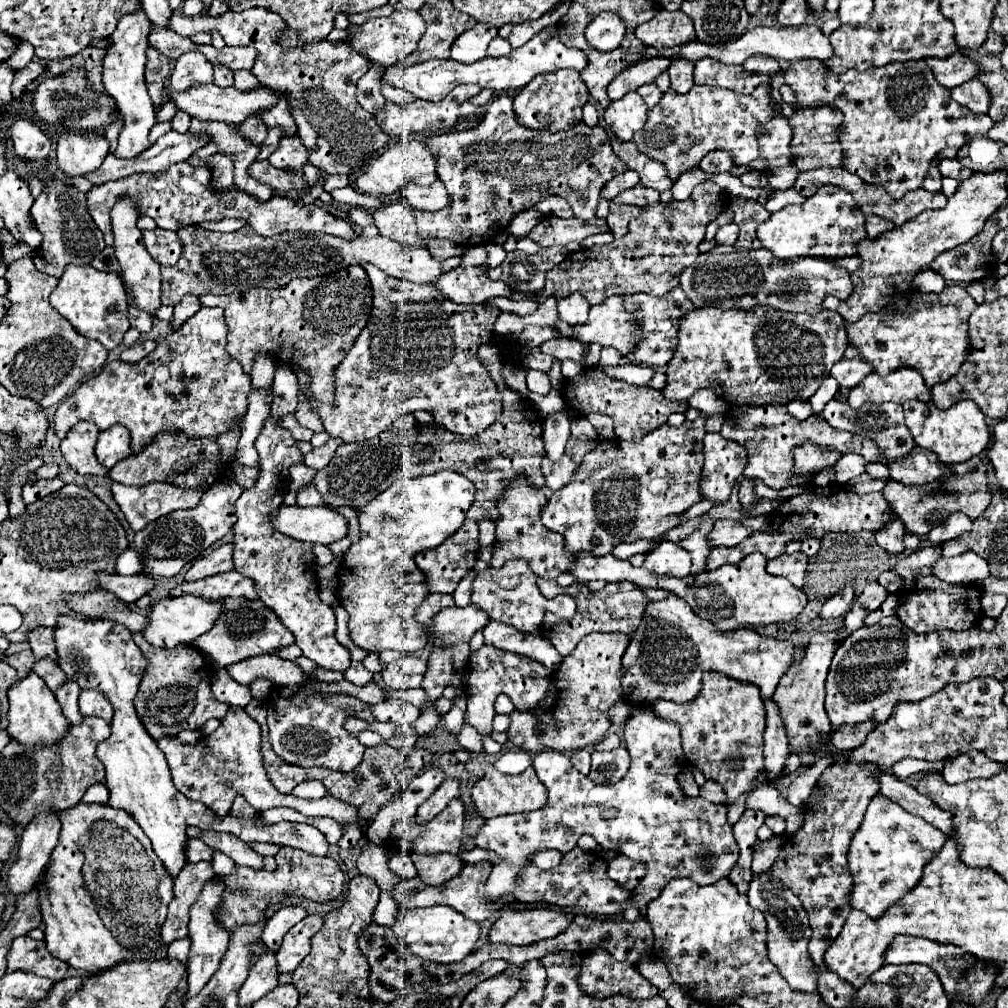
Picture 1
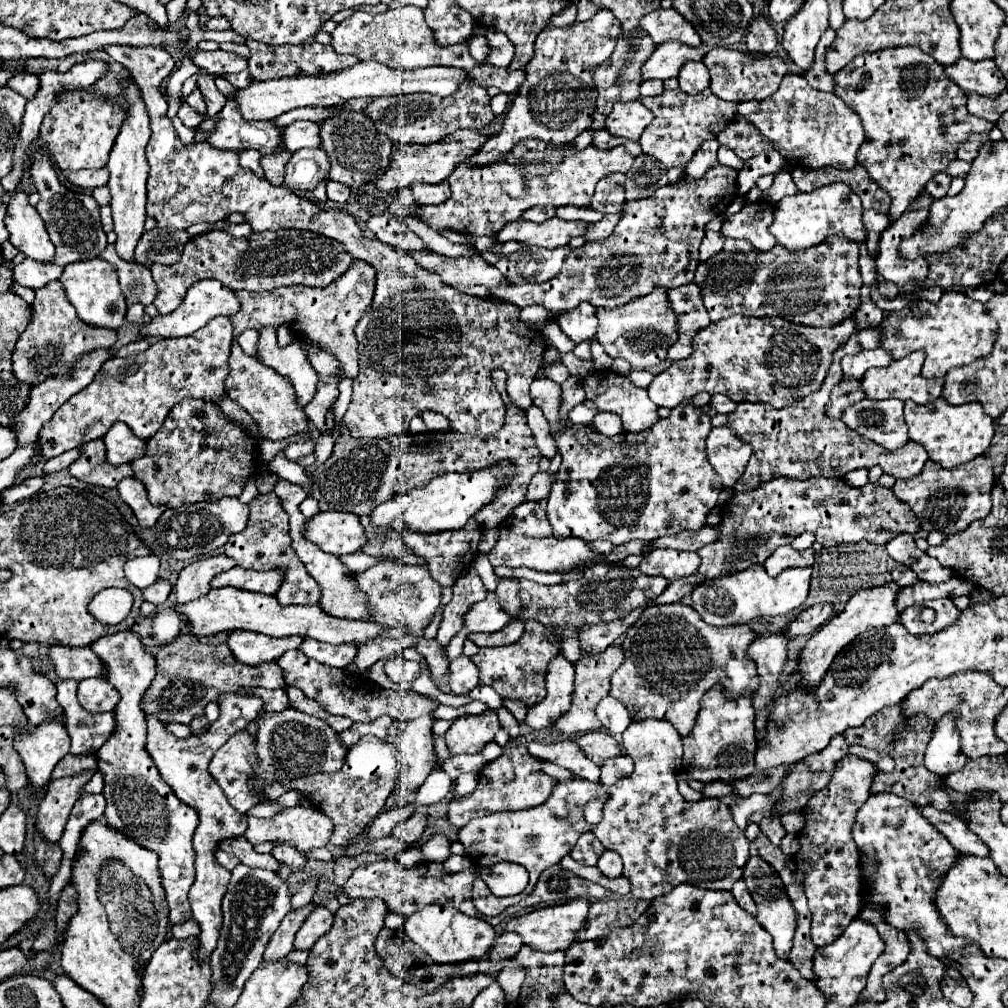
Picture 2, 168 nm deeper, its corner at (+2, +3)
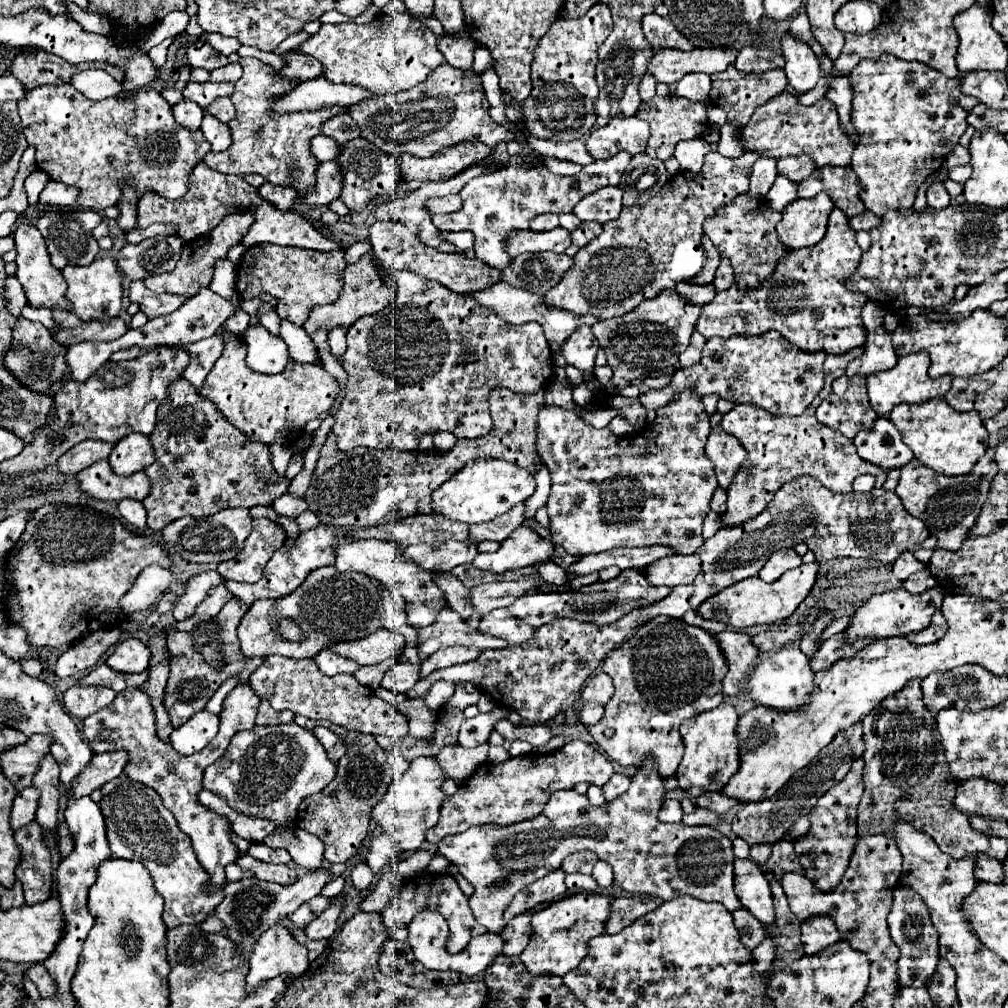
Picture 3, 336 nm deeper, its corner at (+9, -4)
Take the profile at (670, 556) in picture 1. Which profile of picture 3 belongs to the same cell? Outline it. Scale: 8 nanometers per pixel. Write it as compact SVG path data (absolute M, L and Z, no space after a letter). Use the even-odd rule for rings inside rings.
M667 556L657 560L655 564L647 566L647 580L653 586L681 586L681 584L691 584L695 580L695 576L701 570L701 562L699 556Z

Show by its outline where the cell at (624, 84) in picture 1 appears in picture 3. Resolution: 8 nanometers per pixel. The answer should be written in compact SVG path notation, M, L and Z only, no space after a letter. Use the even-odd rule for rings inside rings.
M693 48L691 52L679 52L679 50L661 50L653 56L649 64L649 72L655 76L657 82L677 82L685 74L691 72L723 72L729 66L735 64L737 50L733 48Z

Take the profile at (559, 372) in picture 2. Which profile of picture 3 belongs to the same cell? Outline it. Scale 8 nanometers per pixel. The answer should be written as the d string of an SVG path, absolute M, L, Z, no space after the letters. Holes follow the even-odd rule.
M551 382L545 390L545 404L573 410L575 402L571 398L571 388L565 386L565 384L559 384L559 382Z

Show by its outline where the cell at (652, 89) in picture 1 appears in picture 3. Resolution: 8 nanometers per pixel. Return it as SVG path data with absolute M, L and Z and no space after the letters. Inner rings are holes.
M647 72L647 74L643 76L641 84L639 84L639 96L641 96L643 102L647 102L647 100L651 100L651 98L655 96L655 84L657 84L657 82L651 78L651 72Z

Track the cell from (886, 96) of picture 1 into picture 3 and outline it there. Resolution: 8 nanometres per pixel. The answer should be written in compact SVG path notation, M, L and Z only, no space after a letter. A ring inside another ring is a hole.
M883 54L879 60L861 60L861 64L851 70L849 80L855 92L851 116L861 136L861 142L853 152L851 168L859 178L861 202L877 216L883 216L887 210L911 208L923 180L937 172L943 166L945 156L959 144L961 134L967 130L967 112L971 112L979 100L963 94L957 78L947 78L927 64L907 62L889 54Z

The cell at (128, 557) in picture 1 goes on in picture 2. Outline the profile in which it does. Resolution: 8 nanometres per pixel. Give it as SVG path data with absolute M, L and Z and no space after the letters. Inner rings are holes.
M156 555L136 557L136 559L126 561L126 565L124 565L126 579L130 579L130 583L136 585L138 589L152 585L160 577L158 571L160 571L160 559Z

